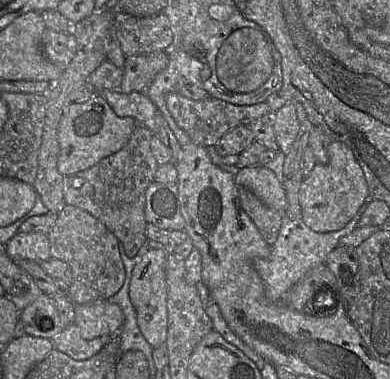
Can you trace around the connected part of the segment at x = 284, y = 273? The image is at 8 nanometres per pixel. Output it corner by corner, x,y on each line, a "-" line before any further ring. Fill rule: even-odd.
365,202
353,218
340,230
318,233
308,228
301,218
290,218
283,214
282,223
276,241
271,245
268,258
256,258
254,267
263,281
265,296
273,302
284,302
288,290
303,278
311,269
324,264
328,254
338,246
339,240
352,232
366,208

